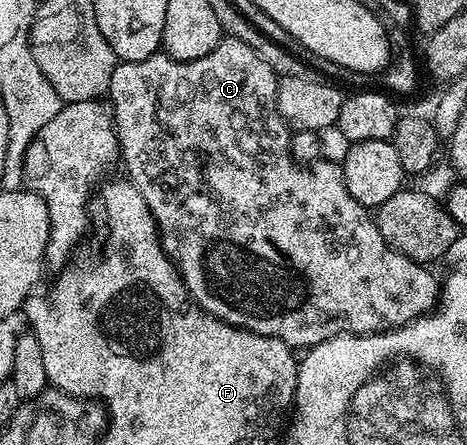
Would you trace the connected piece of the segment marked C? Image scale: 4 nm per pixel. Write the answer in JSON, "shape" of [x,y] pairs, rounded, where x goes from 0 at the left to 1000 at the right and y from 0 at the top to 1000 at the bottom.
{"shape":[[[499,88],[475,90],[454,115],[445,115],[445,124],[428,133],[379,137],[353,115],[340,115],[306,137],[246,144],[240,160],[231,234],[244,247],[244,292],[253,297],[259,369],[270,369],[268,396],[300,429],[300,438],[308,438],[308,456],[317,456],[317,474],[338,503],[347,562],[379,593],[381,616],[390,620],[390,634],[398,638],[407,665],[437,701],[454,706],[463,717],[542,748],[597,757],[632,789],[683,775],[730,748],[816,748],[865,733],[893,712],[910,712],[940,683],[940,625],[929,625],[906,589],[884,587],[852,569],[822,537],[822,528],[814,528],[809,499],[797,485],[794,472],[754,447],[737,411],[726,364],[683,357],[666,371],[640,371],[623,353],[625,292],[587,229],[595,175],[587,155],[574,151],[574,142],[565,142],[565,133],[548,124],[540,106]]]}

